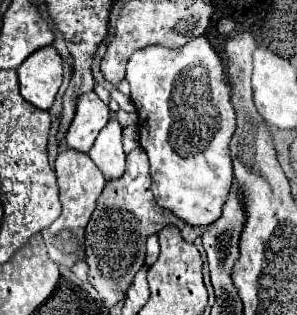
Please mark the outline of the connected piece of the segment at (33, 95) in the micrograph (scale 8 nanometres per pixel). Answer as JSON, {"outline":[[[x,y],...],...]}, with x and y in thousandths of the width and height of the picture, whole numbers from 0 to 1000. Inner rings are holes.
{"outline":[[[128,156],[61,213],[61,251],[67,302],[162,352],[209,270],[209,181],[189,156]]]}

